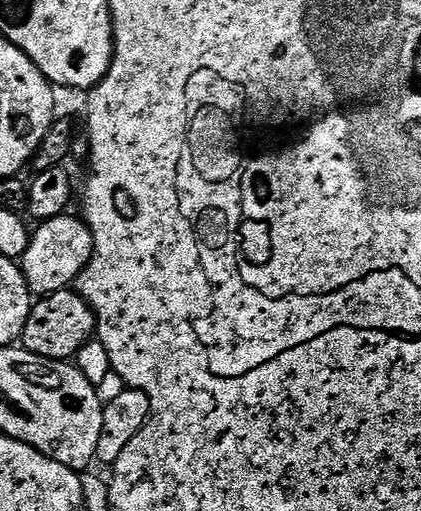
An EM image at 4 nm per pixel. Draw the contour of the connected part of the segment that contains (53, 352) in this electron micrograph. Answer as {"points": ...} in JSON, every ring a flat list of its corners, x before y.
{"points":[[62,289,40,296,32,304,29,323,23,332,21,345,33,355,41,355,50,361,70,362,96,333,97,318,91,304,79,292]]}

